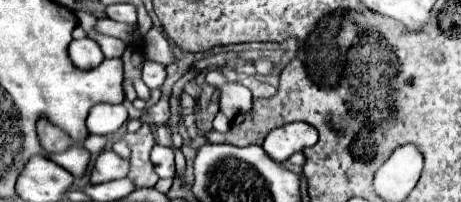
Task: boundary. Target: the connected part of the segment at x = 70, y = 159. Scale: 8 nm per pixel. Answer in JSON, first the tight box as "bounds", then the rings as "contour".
{"bounds":[46,146,90,176],"contour":[[[70,146],[68,150],[58,152],[58,154],[46,152],[46,156],[52,158],[62,168],[66,168],[72,176],[82,176],[86,166],[88,166],[88,162],[90,162],[90,154],[82,146]]]}

